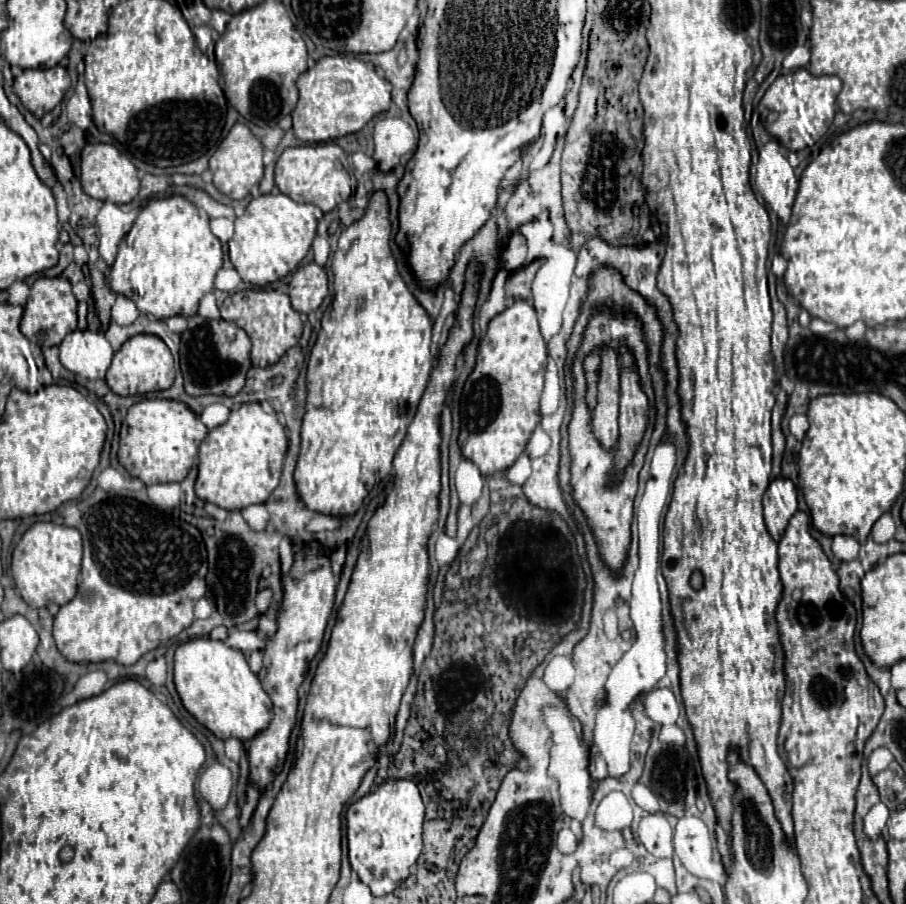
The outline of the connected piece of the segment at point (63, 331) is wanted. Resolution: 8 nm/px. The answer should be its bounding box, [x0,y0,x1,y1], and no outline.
[20,276,76,346]

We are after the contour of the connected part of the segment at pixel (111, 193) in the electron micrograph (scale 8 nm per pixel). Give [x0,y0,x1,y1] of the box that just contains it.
[80,142,140,204]

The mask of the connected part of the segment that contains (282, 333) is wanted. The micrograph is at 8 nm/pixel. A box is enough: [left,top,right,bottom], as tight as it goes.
[220,290,302,366]

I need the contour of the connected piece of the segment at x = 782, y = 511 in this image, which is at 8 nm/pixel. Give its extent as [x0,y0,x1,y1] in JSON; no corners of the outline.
[762,478,798,540]

